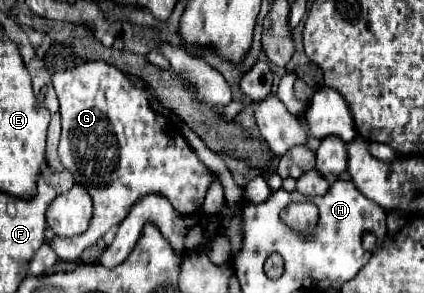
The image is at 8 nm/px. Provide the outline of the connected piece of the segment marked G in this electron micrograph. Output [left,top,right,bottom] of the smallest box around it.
[52,61,210,261]

